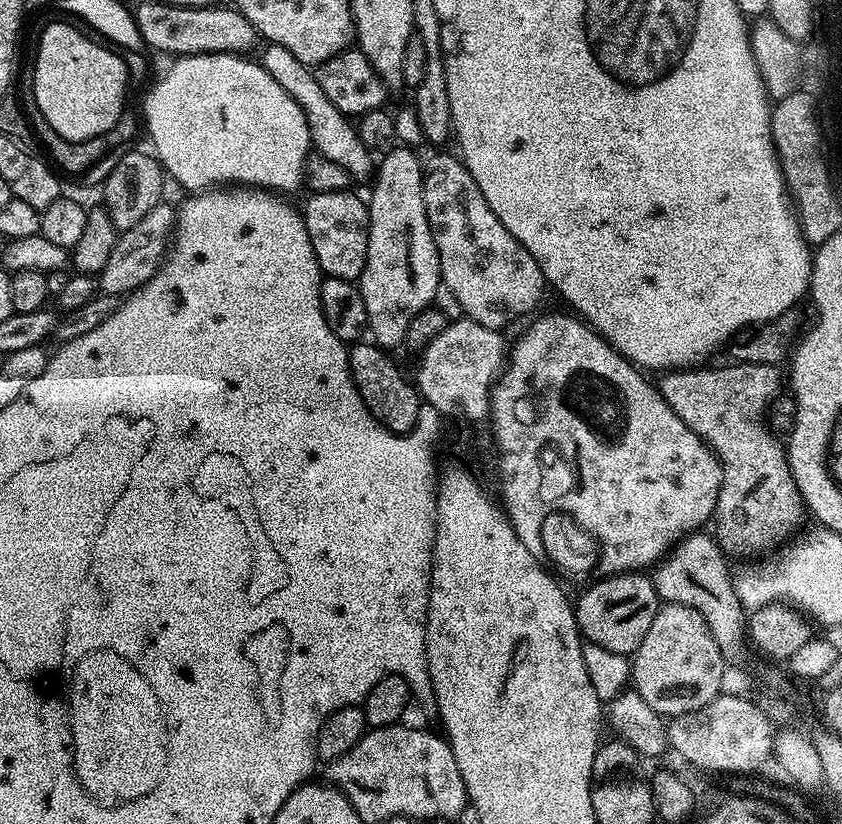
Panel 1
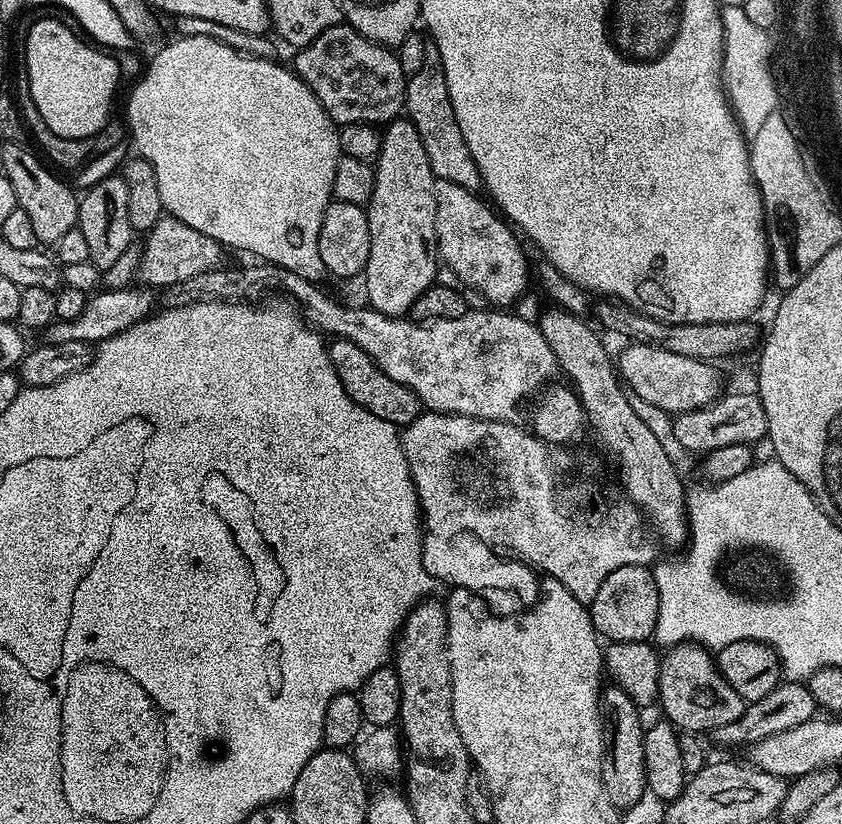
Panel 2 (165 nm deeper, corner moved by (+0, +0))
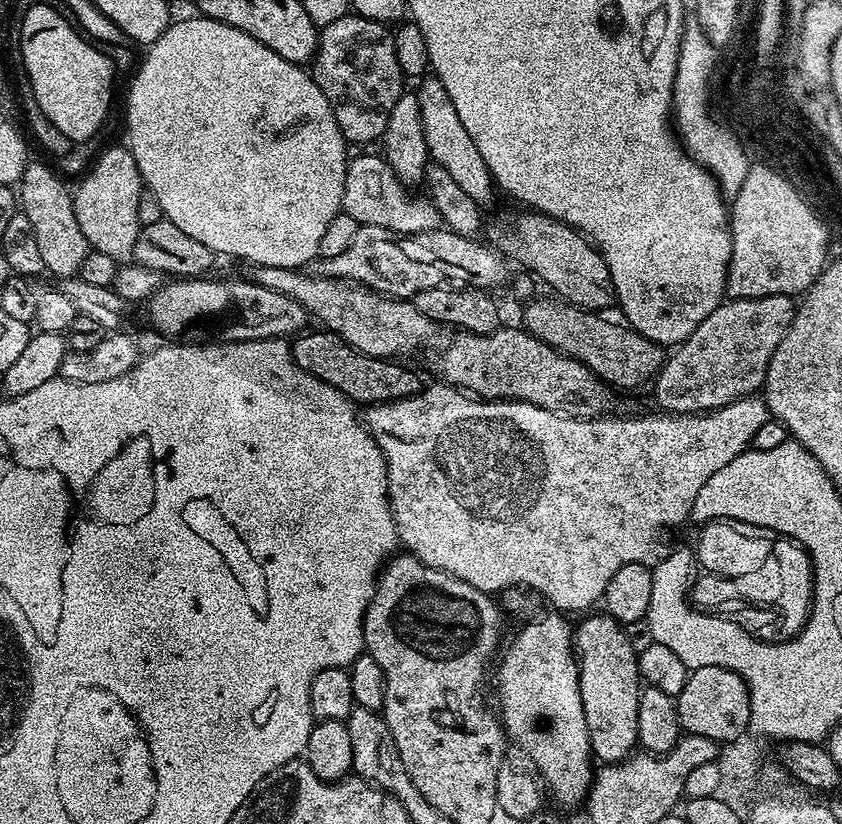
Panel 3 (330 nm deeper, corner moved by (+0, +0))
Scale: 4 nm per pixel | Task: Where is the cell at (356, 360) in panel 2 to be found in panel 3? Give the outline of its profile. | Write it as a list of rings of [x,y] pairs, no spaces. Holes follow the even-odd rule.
[[[319,330],[320,332],[312,331],[305,331],[291,341],[290,347],[294,362],[298,366],[302,366],[302,370],[306,370],[310,374],[322,378],[322,382],[326,382],[330,386],[342,390],[342,394],[346,394],[357,405],[371,406],[374,404],[385,404],[386,402],[394,402],[402,398],[410,398],[420,392],[422,387],[420,376],[414,369],[407,368],[404,365],[407,363],[397,362],[395,359],[379,360],[376,356],[367,356],[358,350],[354,350],[341,336],[335,336],[335,334],[327,330]]]

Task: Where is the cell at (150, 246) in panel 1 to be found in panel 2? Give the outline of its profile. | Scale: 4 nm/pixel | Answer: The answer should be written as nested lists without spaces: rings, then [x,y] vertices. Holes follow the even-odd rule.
[[[167,214],[161,216],[143,240],[138,280],[141,285],[153,290],[163,290],[172,284],[186,282],[186,278],[194,278],[194,274],[212,272],[221,267],[223,260],[220,259],[226,255],[225,249],[214,238],[204,236],[191,226],[186,226],[186,222],[178,222]]]

